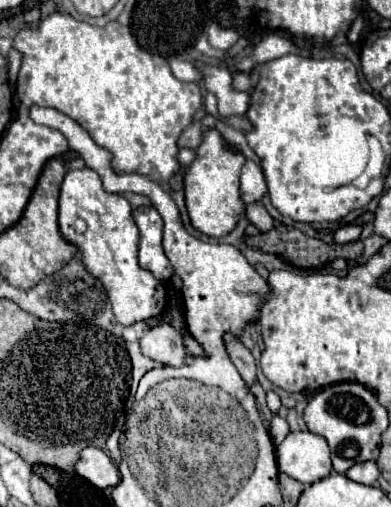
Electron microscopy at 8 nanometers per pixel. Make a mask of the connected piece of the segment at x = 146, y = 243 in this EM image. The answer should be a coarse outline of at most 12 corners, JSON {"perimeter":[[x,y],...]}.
{"perimeter":[[136,208],[140,266],[158,280],[174,270],[162,250],[162,218]]}

